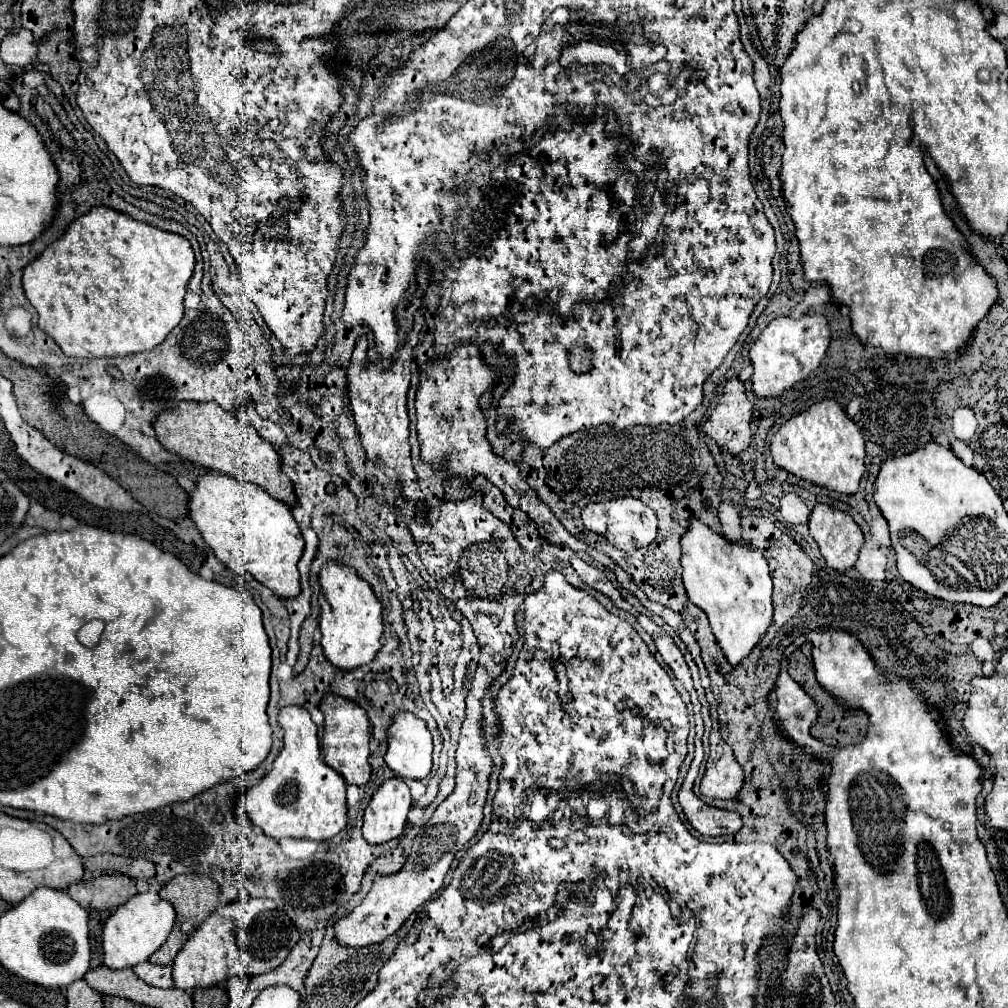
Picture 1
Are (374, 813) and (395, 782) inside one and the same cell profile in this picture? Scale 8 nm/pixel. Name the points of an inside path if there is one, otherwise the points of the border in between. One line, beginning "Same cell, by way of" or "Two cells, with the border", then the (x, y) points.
Same cell, by way of (390, 785)

